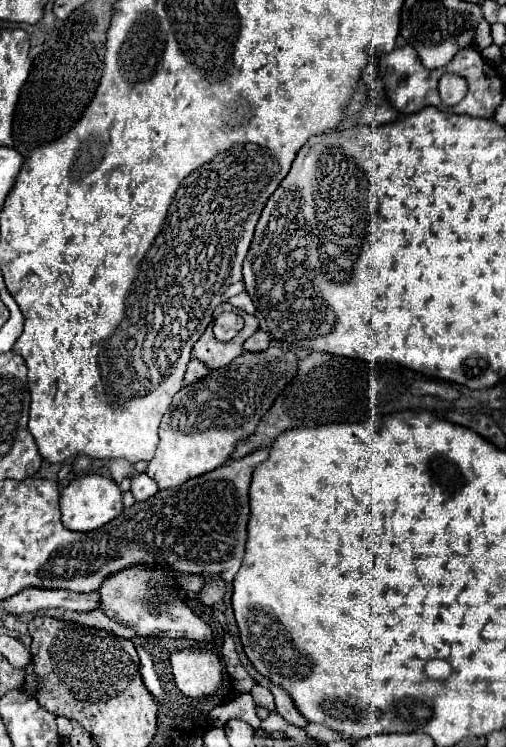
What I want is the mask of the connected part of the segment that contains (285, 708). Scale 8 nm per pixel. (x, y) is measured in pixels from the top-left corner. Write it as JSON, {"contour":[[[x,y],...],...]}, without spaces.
{"contour":[[[269,681],[269,691],[271,691],[273,697],[275,697],[275,707],[277,707],[279,715],[281,715],[285,721],[289,721],[291,725],[303,729],[303,727],[307,725],[307,721],[305,721],[305,717],[297,711],[297,707],[295,707],[293,699],[289,697],[289,693],[287,693],[281,685],[275,685],[273,681]]]}

